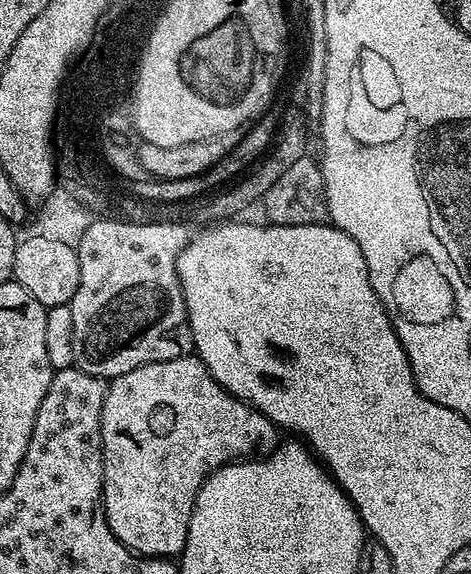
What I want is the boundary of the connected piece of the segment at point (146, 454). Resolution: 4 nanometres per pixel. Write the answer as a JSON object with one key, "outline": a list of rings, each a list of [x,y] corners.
{"outline":[[[191,354],[172,358],[164,362],[152,362],[140,366],[136,370],[128,370],[128,374],[120,374],[109,381],[104,406],[102,407],[102,511],[106,513],[106,521],[114,537],[131,552],[147,558],[178,558],[184,550],[184,542],[188,538],[188,522],[192,518],[192,510],[196,502],[196,494],[200,486],[217,468],[232,464],[239,460],[253,457],[255,454],[269,454],[280,443],[280,429],[273,424],[260,410],[251,404],[238,400],[204,366],[197,355]]]}

